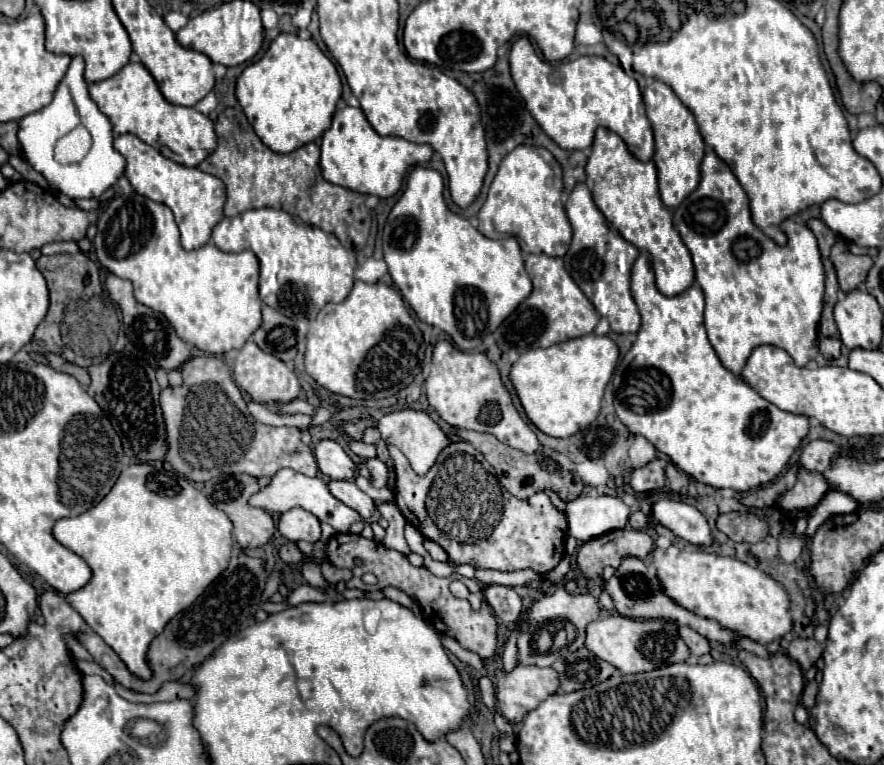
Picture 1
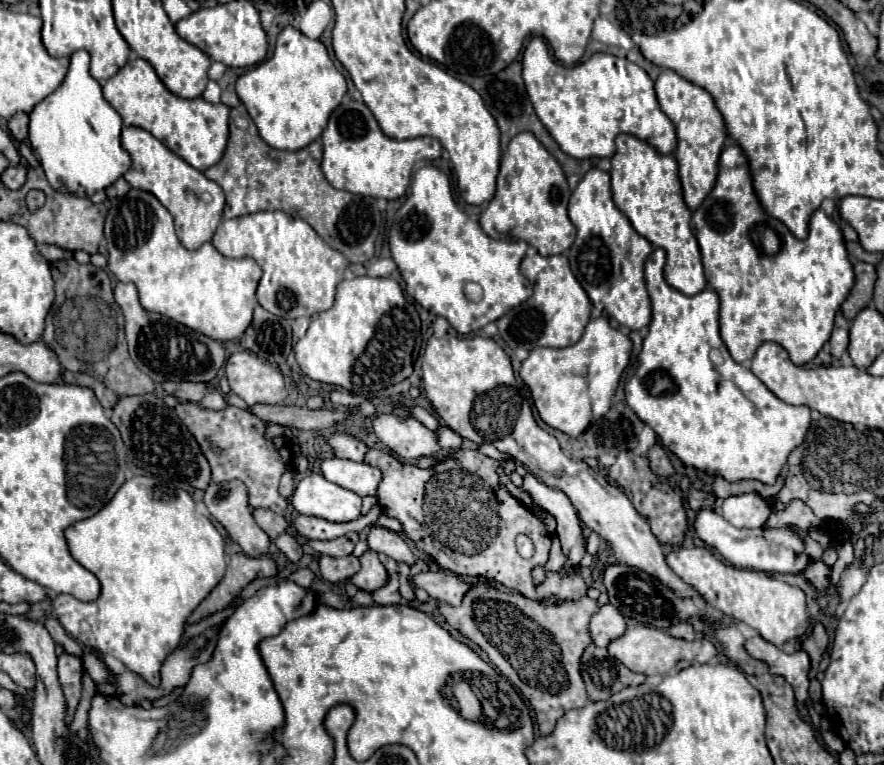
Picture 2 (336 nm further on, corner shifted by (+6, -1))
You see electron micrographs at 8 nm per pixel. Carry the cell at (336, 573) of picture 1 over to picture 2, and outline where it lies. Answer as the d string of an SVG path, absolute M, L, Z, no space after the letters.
M322 555L318 563L320 563L322 577L326 581L330 581L330 583L346 581L346 579L350 579L360 569L360 561L354 555L338 557L338 559L336 557L328 557L328 555Z

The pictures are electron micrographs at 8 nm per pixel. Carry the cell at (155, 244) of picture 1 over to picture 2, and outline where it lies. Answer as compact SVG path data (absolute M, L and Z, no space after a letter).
M130 189L122 199L114 201L106 217L106 241L108 241L108 267L118 281L132 281L140 293L144 309L166 315L176 323L182 323L198 333L204 333L218 341L238 339L252 321L252 309L256 305L256 287L262 277L260 265L252 259L230 259L214 249L212 243L204 243L196 251L188 251L174 233L174 221L168 209L148 191Z

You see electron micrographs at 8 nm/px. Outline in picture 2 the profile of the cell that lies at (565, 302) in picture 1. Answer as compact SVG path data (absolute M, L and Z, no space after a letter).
M564 255L524 257L520 269L526 275L526 279L534 285L534 295L496 321L500 337L512 349L520 345L520 347L526 347L528 351L532 351L534 347L574 345L582 337L584 327L590 321L592 303L586 291L582 289L582 285L576 281L574 273L570 271L568 259Z

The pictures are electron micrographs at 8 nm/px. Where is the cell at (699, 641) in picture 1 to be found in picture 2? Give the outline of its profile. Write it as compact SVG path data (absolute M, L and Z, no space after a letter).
M680 621L680 623L672 625L668 629L668 633L672 637L680 637L680 639L686 639L686 641L692 641L694 639L694 629L692 629L692 625L688 621Z

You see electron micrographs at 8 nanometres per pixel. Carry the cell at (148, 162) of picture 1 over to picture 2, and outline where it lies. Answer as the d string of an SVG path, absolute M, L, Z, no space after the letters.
M140 127L122 129L122 147L132 157L132 167L124 173L124 179L134 187L148 191L172 213L176 223L176 235L186 249L198 249L212 239L218 223L222 221L224 191L210 181L202 171L188 165L182 157L172 153L162 141Z

